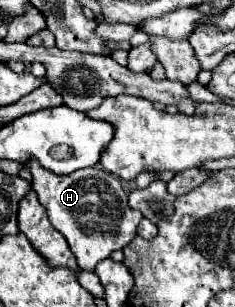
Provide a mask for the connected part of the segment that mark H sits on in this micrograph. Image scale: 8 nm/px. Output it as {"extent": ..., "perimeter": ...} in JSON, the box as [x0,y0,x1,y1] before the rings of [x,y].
{"extent":[28,161,142,271],"perimeter":[[[30,161],[28,169],[34,177],[32,189],[46,207],[50,223],[66,237],[84,271],[92,271],[102,259],[108,259],[110,253],[124,249],[134,239],[142,215],[128,207],[128,195],[112,173],[100,167],[86,167],[70,175],[56,175],[36,165],[36,161]]]}

